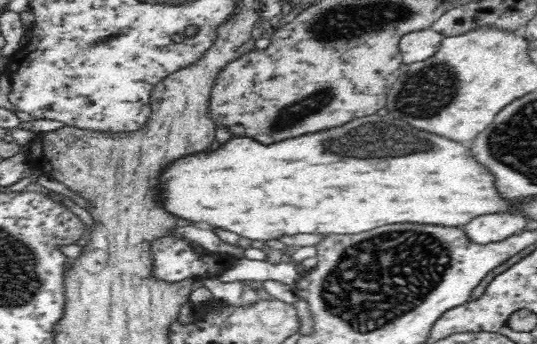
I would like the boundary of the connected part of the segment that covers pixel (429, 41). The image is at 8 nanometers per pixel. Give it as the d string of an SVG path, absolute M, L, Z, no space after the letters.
M433 28L403 35L399 39L402 62L409 65L431 58L437 52L443 37Z

